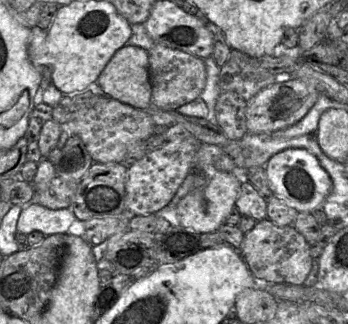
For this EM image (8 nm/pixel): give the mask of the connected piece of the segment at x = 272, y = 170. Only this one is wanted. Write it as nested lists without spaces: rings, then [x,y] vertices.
[[[287,148],[274,154],[265,171],[273,194],[284,200],[298,213],[312,213],[323,206],[332,189],[332,181],[317,158],[303,148]]]

